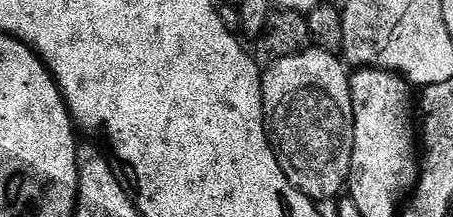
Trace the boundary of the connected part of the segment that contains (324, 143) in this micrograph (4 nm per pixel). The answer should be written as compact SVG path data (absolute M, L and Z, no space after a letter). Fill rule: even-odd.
M308 49L278 59L262 76L263 123L285 177L310 199L342 196L353 165L355 136L351 75L344 60L330 51Z

